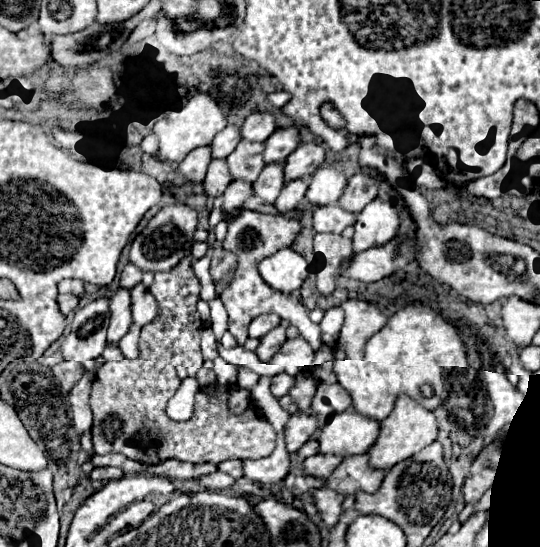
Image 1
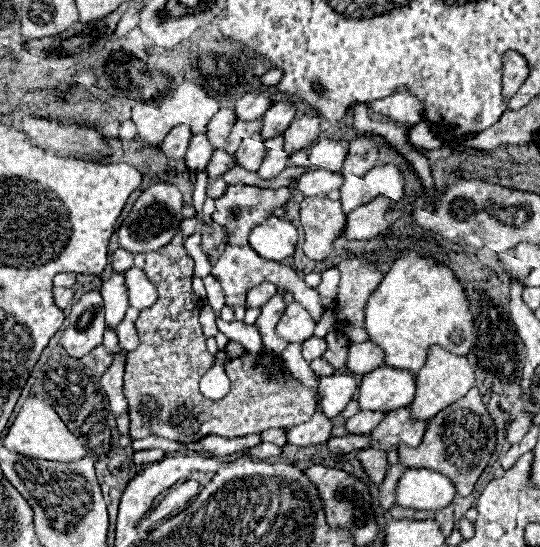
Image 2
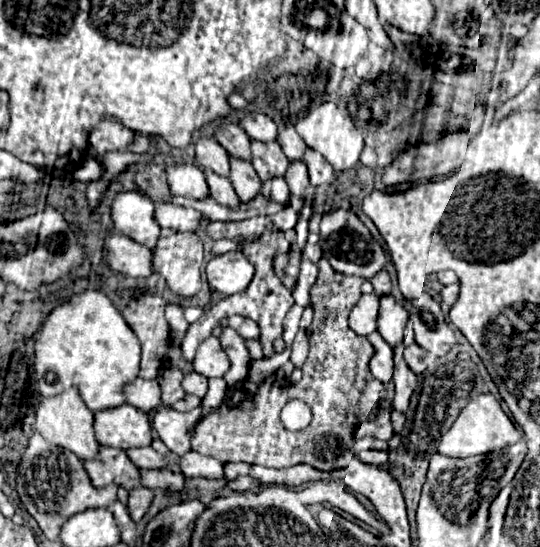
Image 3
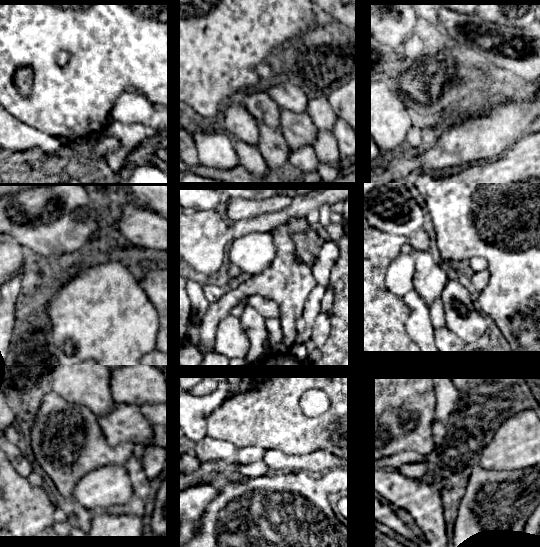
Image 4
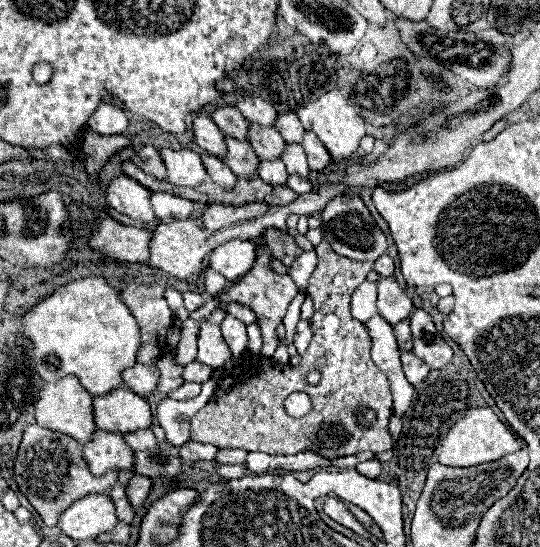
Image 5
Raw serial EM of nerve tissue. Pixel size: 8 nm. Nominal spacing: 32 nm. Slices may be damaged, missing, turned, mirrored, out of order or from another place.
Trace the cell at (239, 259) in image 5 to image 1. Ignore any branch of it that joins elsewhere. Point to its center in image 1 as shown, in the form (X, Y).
(285, 271)

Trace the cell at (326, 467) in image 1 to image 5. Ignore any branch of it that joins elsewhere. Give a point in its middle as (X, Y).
(144, 441)

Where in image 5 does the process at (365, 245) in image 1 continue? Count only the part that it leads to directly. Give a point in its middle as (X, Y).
(125, 195)

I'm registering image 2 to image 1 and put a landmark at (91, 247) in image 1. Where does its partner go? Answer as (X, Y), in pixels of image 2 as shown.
(79, 238)

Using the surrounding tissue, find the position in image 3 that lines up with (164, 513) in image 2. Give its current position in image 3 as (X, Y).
(360, 516)

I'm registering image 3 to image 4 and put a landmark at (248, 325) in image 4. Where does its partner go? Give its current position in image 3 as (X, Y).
(227, 345)

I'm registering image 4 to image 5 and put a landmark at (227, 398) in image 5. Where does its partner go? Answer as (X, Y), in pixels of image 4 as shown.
(243, 396)

